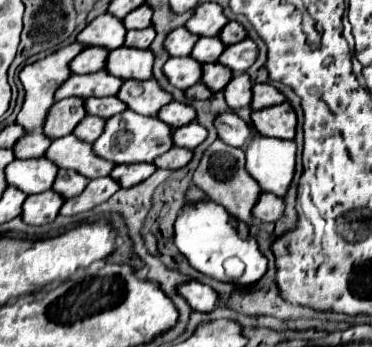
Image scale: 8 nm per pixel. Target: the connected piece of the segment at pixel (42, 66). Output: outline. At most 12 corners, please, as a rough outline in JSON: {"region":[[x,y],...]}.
{"region":[[73,42],[19,72],[25,102],[17,124],[43,126],[55,90],[71,76]]}

